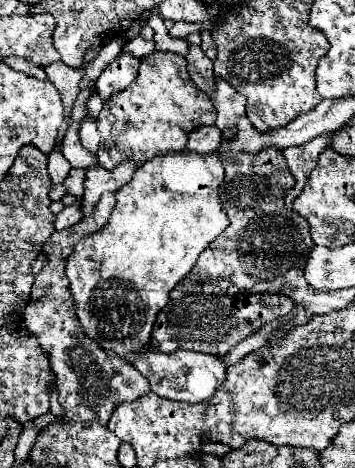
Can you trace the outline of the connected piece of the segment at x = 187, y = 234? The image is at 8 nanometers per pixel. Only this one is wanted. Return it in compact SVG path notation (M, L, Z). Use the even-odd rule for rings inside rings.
M220 150L210 154L168 152L144 162L136 170L134 178L116 192L116 206L106 226L100 232L82 238L66 262L66 276L70 280L70 292L76 300L76 314L88 338L96 340L104 350L112 350L116 356L128 360L142 376L150 380L152 392L168 400L204 402L212 398L216 388L226 378L226 366L218 356L186 352L178 354L178 362L170 362L170 356L168 362L164 362L162 354L142 352L150 346L150 332L156 314L168 304L170 290L192 270L200 252L206 250L208 244L214 242L214 238L228 226L228 216L220 202L222 180L224 162Z

